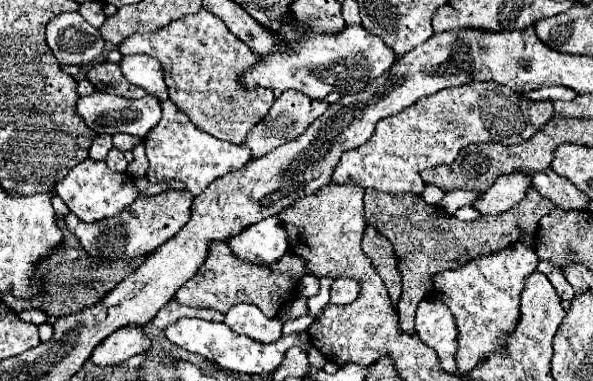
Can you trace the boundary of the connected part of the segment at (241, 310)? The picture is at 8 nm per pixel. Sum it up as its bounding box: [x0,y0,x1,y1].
[224,304,282,344]

